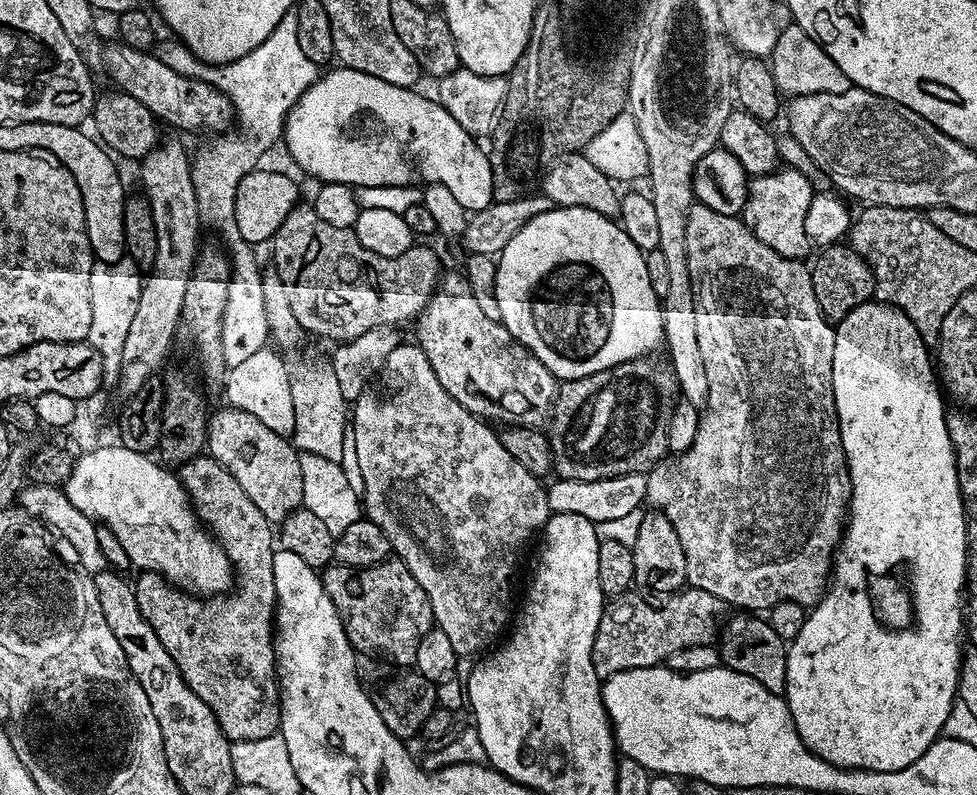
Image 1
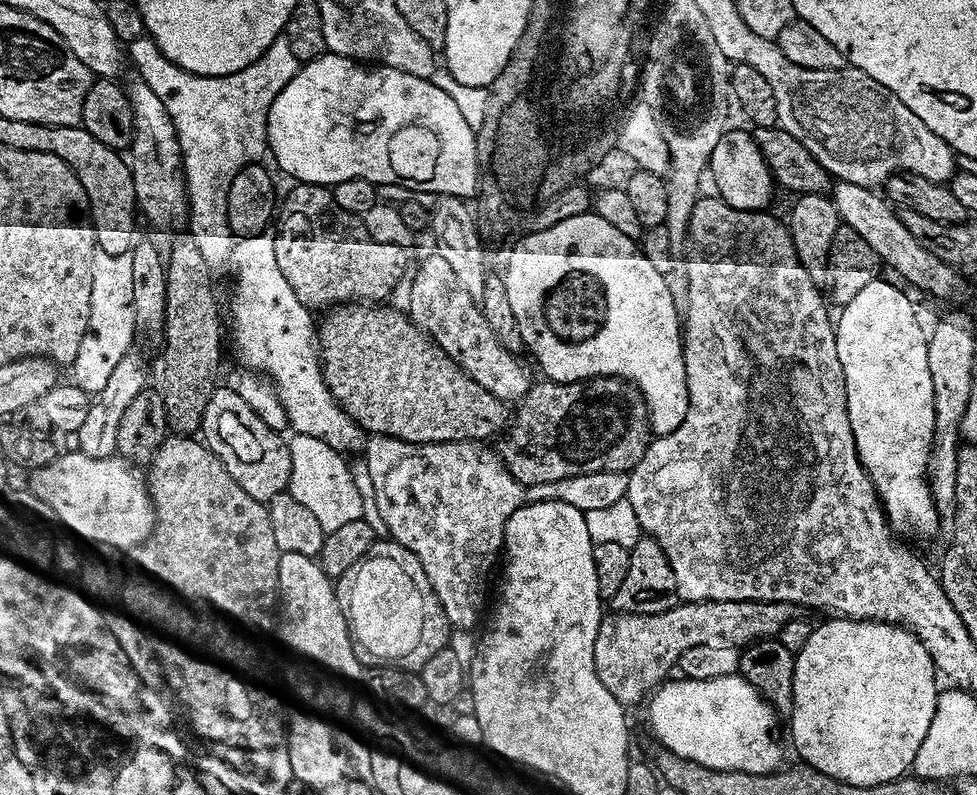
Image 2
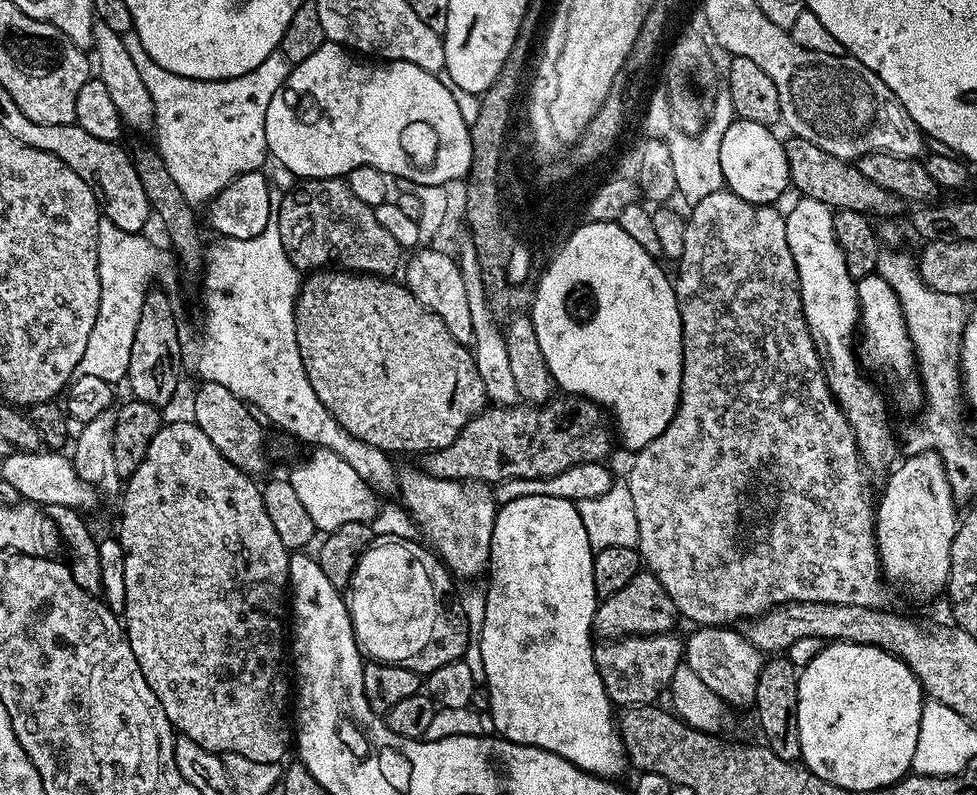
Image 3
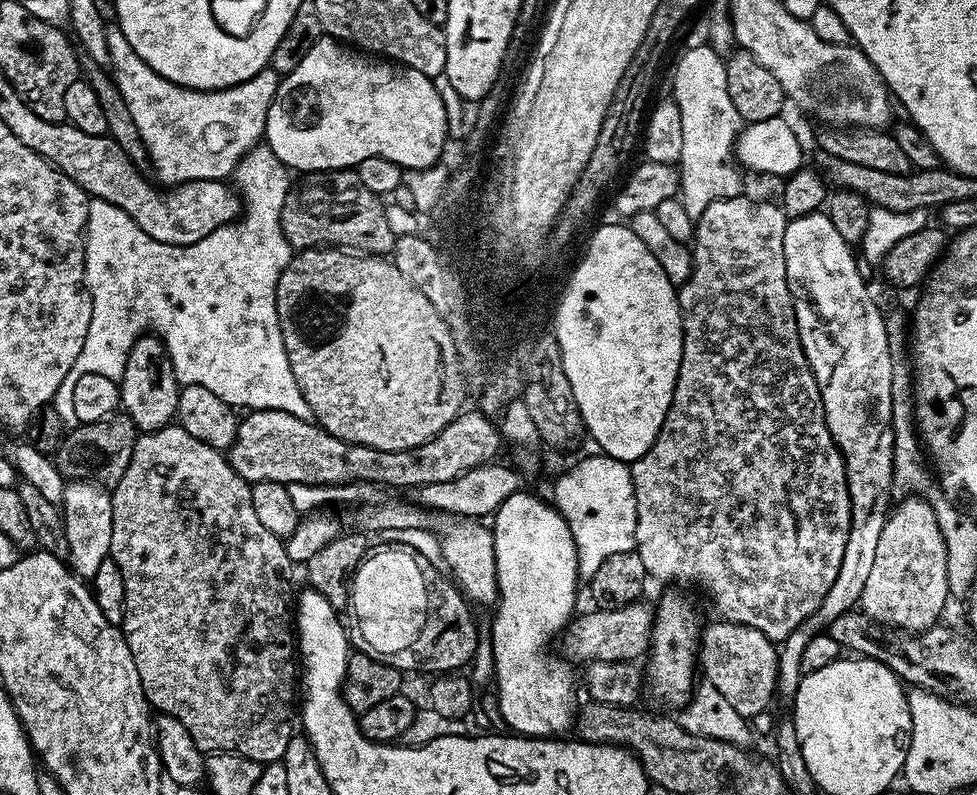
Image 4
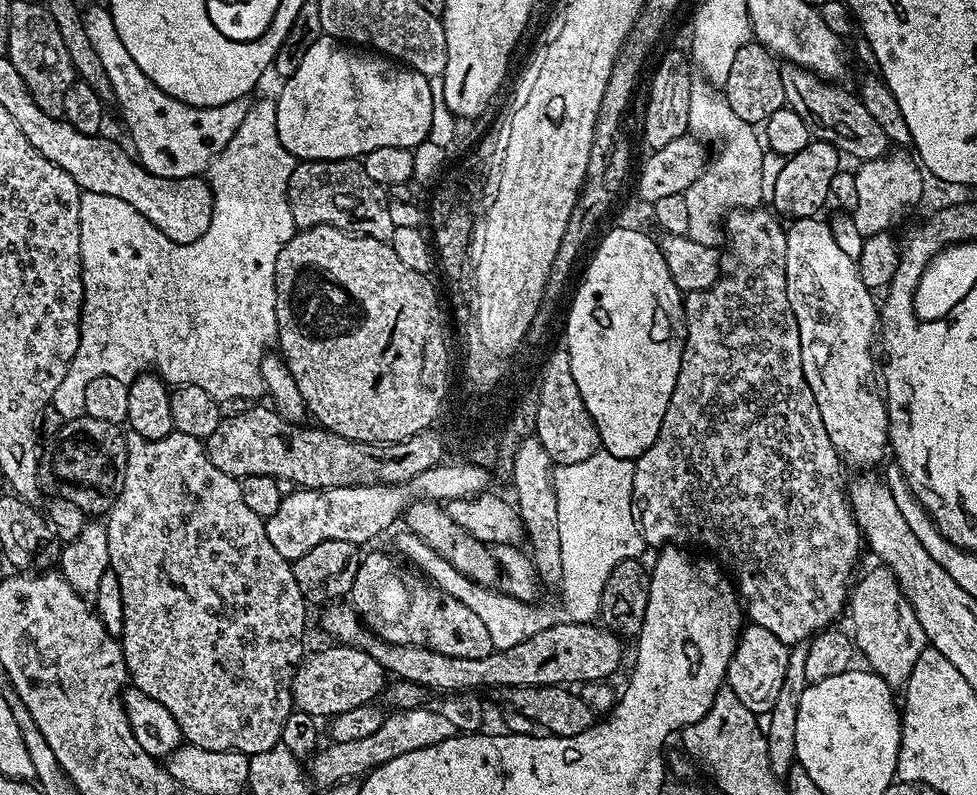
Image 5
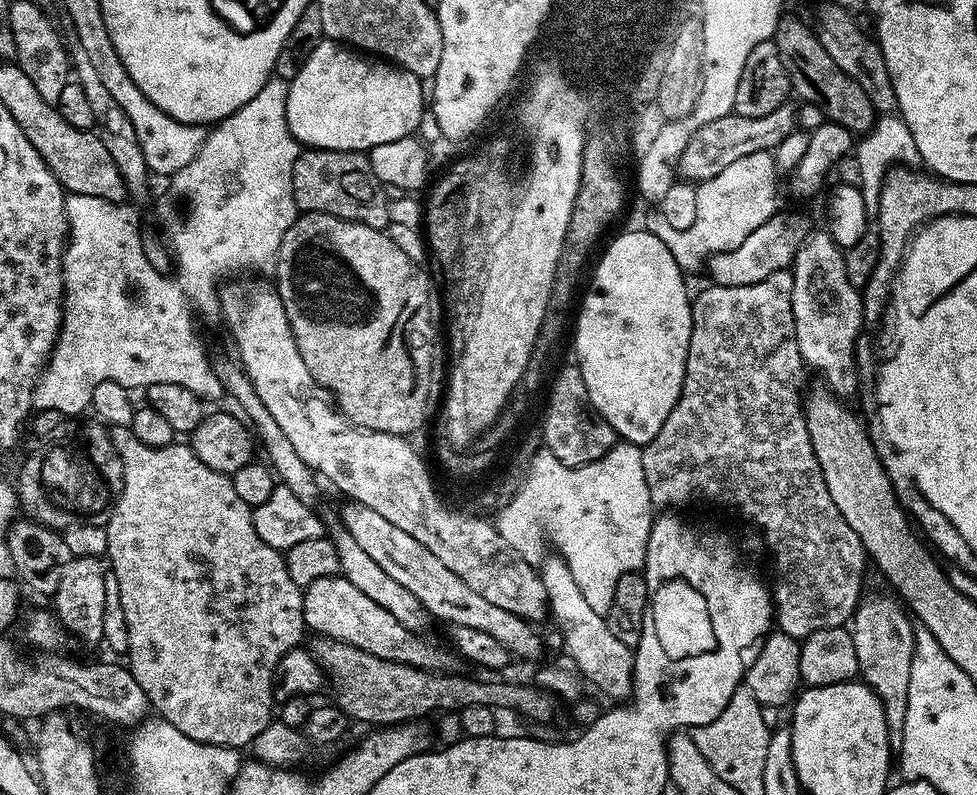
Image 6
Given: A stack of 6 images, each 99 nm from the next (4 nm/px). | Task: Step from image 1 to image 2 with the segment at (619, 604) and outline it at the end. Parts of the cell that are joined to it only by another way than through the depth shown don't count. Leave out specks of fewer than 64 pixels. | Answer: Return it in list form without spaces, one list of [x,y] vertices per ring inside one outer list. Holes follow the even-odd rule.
[[[703,600],[693,604],[681,602],[662,614],[626,614],[609,611],[601,619],[598,634],[594,638],[594,666],[598,670],[598,678],[602,678],[602,686],[606,686],[610,694],[614,694],[618,703],[625,706],[643,705],[648,697],[673,675],[682,654],[686,654],[690,646],[702,646],[719,640],[733,646],[747,646],[756,643],[757,640],[770,640],[779,637],[786,622],[797,619],[801,612],[801,605],[787,604],[781,600]]]

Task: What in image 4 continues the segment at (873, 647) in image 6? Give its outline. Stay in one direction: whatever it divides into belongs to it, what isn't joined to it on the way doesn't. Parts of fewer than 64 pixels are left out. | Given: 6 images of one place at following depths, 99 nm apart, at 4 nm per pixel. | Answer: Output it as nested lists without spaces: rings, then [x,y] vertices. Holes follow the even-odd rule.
[[[904,498],[898,504],[889,511],[886,526],[882,526],[858,608],[880,624],[891,624],[905,632],[924,632],[939,621],[936,619],[950,599],[946,542],[942,530],[938,530],[938,518],[926,500]]]

